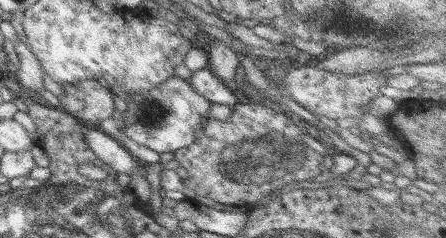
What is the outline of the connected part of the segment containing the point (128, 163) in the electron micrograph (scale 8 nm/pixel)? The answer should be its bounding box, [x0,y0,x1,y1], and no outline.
[83,128,139,177]

